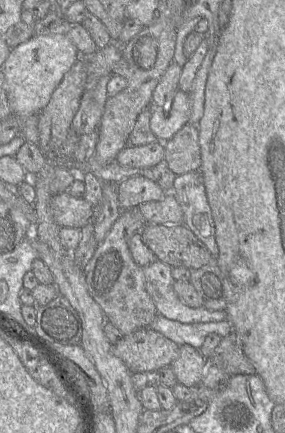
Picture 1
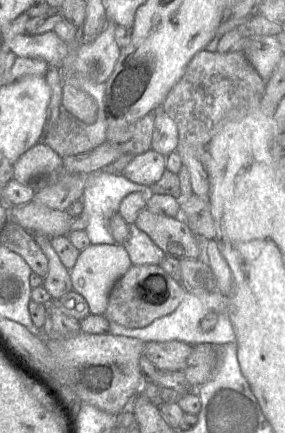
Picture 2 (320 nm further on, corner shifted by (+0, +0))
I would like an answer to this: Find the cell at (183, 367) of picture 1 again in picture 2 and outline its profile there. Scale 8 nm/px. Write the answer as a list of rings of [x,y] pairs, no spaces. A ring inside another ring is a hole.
[[[177,340],[145,343],[143,354],[157,370],[183,370],[192,346]]]

